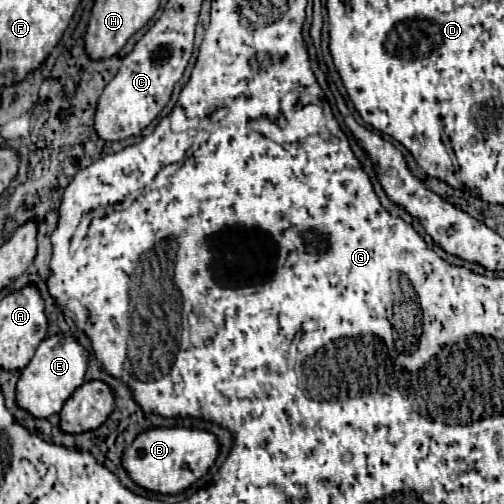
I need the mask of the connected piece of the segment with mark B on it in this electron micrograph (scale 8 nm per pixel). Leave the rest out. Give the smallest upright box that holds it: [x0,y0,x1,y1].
[122,428,218,494]

